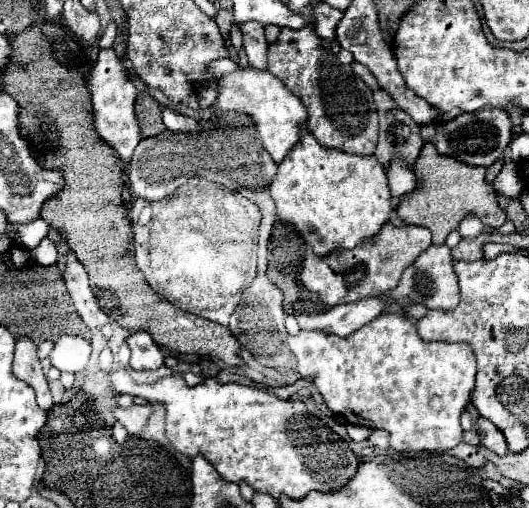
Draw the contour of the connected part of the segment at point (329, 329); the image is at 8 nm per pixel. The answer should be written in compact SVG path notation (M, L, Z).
M361 299L349 305L337 305L321 315L297 315L301 329L331 333L337 337L349 337L377 315L381 315L381 305L385 299Z

